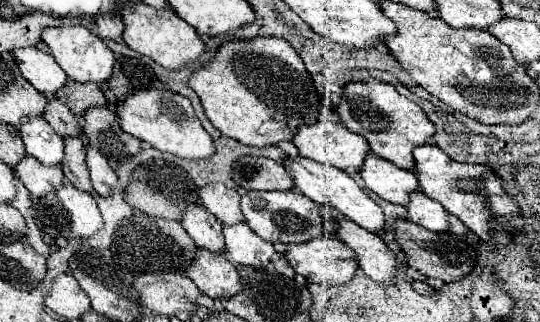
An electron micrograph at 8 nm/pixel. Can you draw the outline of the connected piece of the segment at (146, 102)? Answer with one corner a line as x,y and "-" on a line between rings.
135,89
117,103
115,115
125,133
149,143
159,151
167,151
183,159
205,159
215,151
209,133
195,117
191,101
169,89

